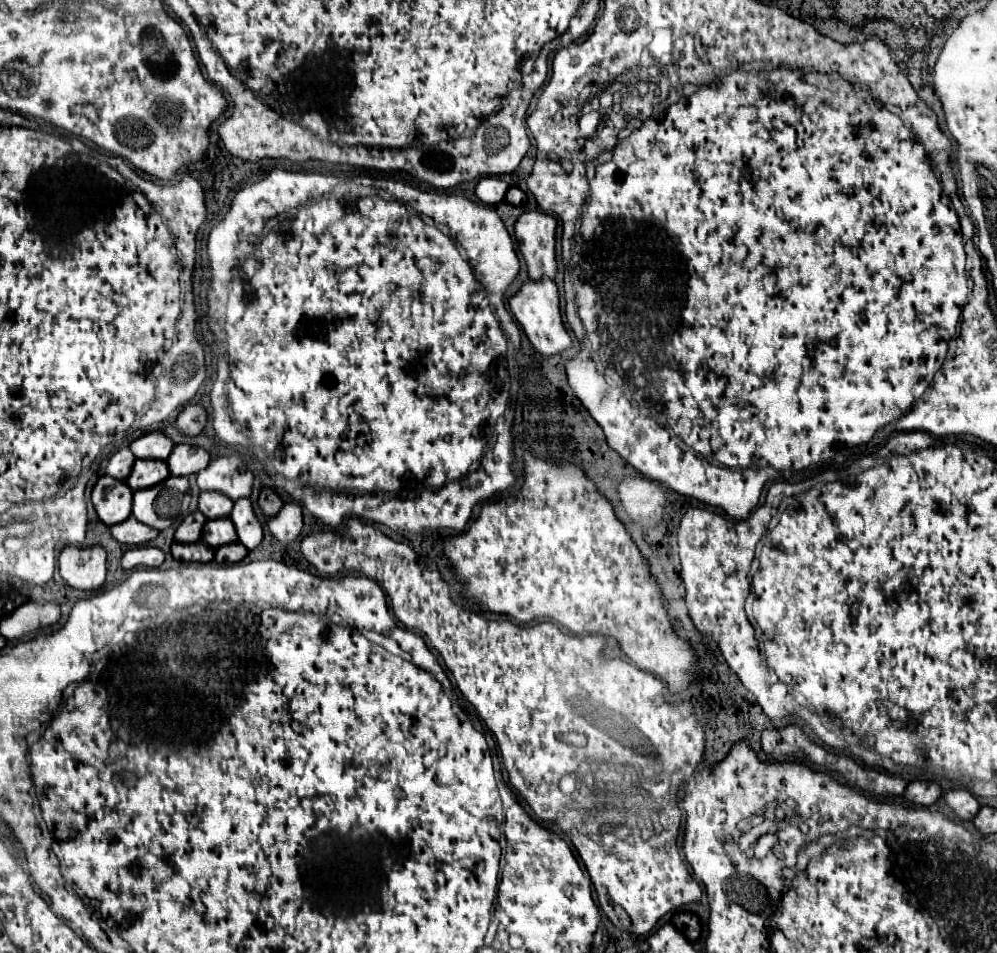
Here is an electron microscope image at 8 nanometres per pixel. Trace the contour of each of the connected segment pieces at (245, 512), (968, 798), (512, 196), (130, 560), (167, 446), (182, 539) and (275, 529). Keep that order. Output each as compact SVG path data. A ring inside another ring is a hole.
M237 499L235 501L235 507L231 511L231 521L235 523L239 543L243 543L249 551L261 543L263 527L261 527L249 499Z
M951 789L945 793L945 799L961 819L973 819L981 809L979 801L967 789Z
M509 187L507 195L505 195L505 201L515 205L515 207L523 207L525 205L525 193L519 187Z
M135 547L129 549L123 559L123 569L135 569L135 567L159 567L165 561L165 553L157 547Z
M151 431L145 433L143 437L135 439L131 443L131 451L137 459L167 459L169 453L173 451L173 441L161 433L161 431Z
M193 511L189 513L183 523L177 527L175 531L175 541L179 543L195 543L201 539L201 529L205 525L205 515L201 511Z
M285 503L281 507L281 513L275 515L275 519L269 519L269 529L281 543L295 541L301 533L301 527L303 527L301 507L295 503Z

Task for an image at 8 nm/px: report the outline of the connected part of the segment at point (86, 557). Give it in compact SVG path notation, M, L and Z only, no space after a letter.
M63 547L59 555L59 573L75 589L95 591L105 581L105 549L93 547Z

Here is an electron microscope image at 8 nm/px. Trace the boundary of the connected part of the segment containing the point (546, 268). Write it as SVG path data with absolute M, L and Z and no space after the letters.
M525 211L519 215L515 223L515 239L519 243L519 251L523 253L523 259L527 263L527 271L531 279L541 279L543 275L555 277L557 263L555 263L555 227L557 221L541 211Z

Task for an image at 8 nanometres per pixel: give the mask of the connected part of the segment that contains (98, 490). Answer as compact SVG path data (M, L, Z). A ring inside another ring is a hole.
M109 475L99 477L97 485L93 487L91 499L99 519L109 527L125 521L131 515L133 491L127 487L125 481L113 479Z

